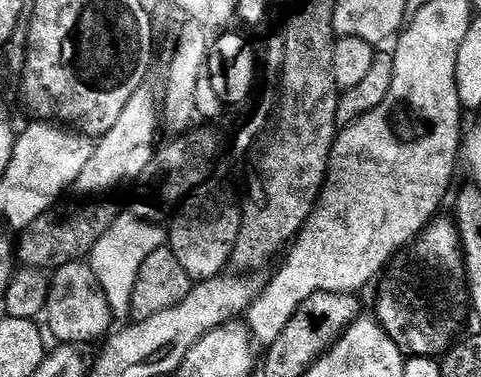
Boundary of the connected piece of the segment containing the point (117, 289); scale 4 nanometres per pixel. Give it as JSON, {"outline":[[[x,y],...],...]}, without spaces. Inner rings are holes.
{"outline":[[[134,214],[112,219],[99,234],[89,253],[89,263],[93,274],[97,274],[97,282],[103,287],[107,301],[111,307],[112,317],[124,318],[131,315],[133,302],[133,286],[137,282],[137,274],[141,270],[141,262],[153,254],[153,250],[161,250],[169,240],[168,233],[159,229],[158,223],[150,220],[139,219]]]}

